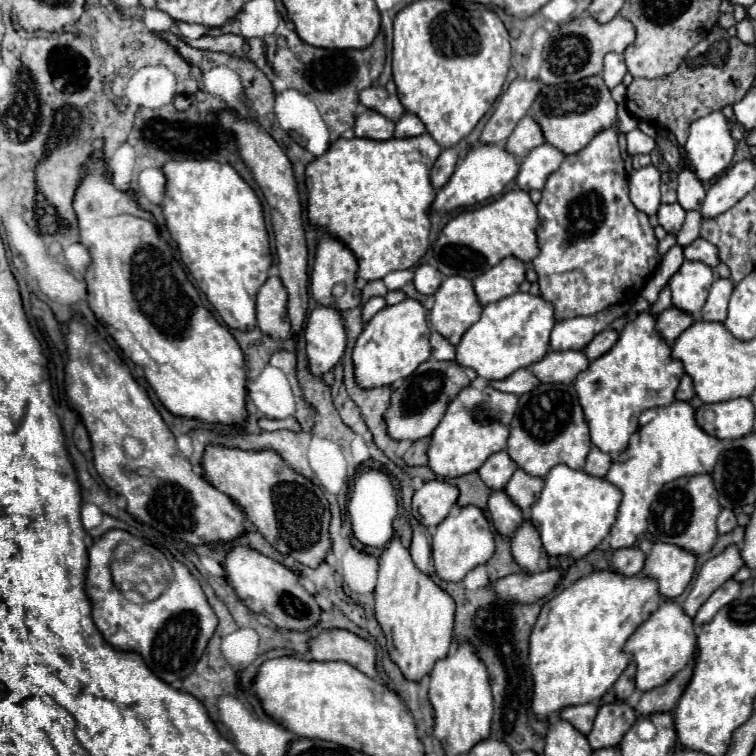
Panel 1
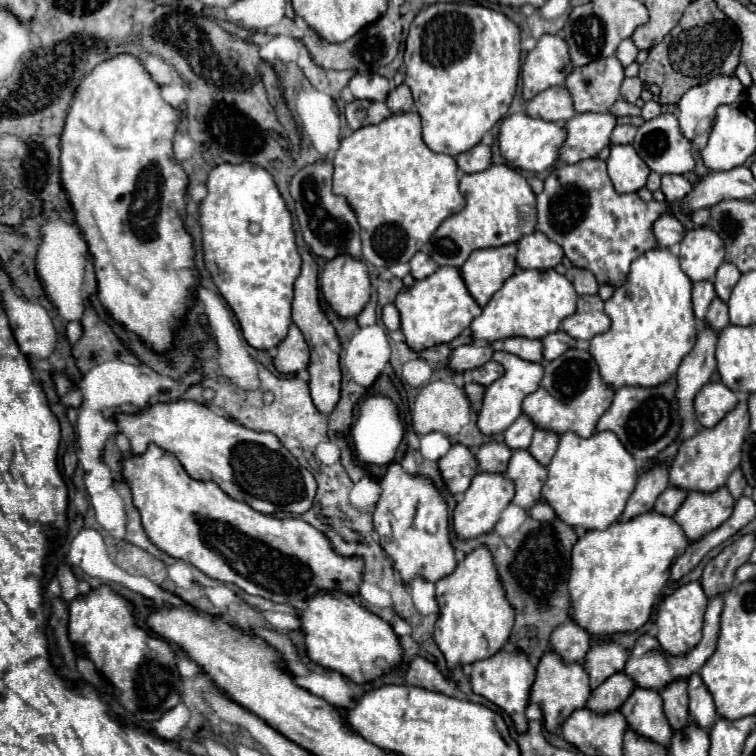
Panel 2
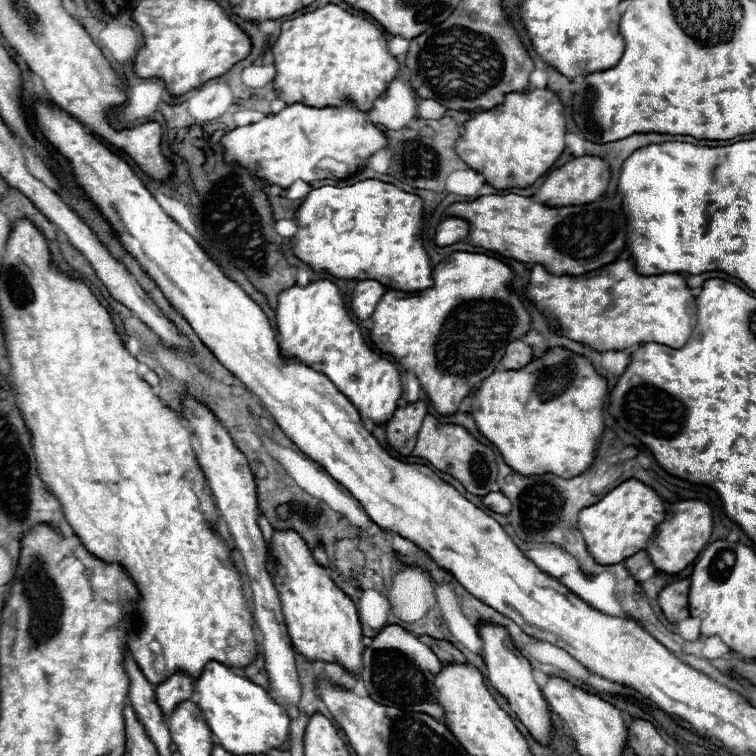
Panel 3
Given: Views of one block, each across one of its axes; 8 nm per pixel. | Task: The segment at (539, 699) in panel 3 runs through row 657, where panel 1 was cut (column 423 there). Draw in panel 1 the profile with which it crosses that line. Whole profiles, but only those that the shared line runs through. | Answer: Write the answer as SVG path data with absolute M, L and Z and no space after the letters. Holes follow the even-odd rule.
M446 480L424 482L424 486L414 492L412 512L424 526L438 526L454 508L456 496L456 486Z

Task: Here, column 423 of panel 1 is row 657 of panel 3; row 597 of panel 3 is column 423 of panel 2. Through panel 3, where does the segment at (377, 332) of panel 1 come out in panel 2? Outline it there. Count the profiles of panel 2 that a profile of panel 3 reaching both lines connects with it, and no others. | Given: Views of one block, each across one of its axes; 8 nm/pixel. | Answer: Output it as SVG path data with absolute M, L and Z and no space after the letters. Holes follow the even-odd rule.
M440 266L432 276L416 280L410 288L402 288L394 304L402 318L402 332L406 336L406 344L414 350L424 350L454 340L482 312L478 302L470 296L460 268L452 266Z

